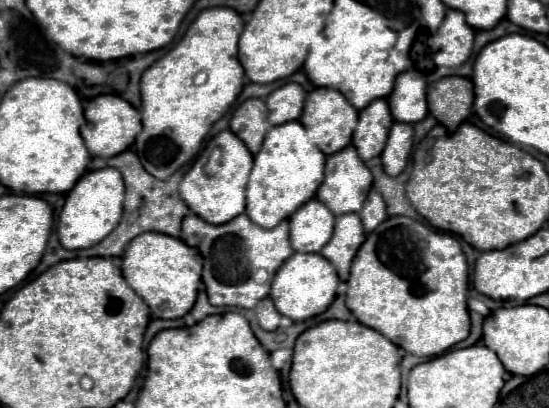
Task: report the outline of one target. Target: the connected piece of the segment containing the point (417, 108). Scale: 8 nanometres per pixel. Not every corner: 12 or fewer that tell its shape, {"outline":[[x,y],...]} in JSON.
{"outline":[[396,78],[388,106],[398,122],[426,118],[426,80]]}

